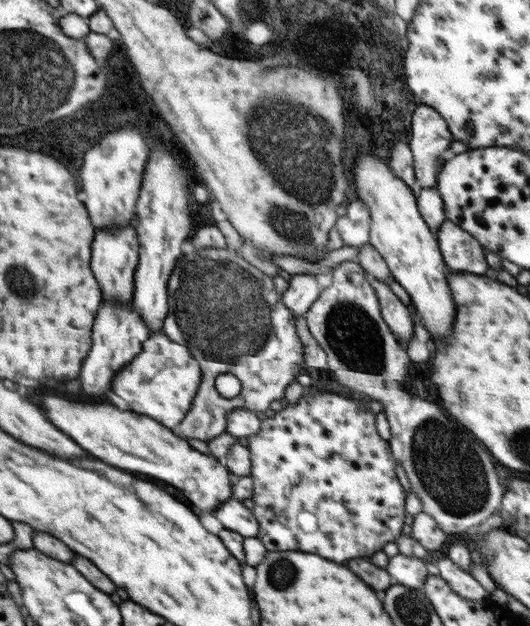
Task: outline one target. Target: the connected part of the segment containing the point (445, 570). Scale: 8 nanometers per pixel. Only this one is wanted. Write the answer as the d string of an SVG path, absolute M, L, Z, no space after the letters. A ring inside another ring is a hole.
M444 557L438 561L439 575L450 585L450 588L463 599L481 601L489 598L489 592L470 574L463 571L455 562Z

